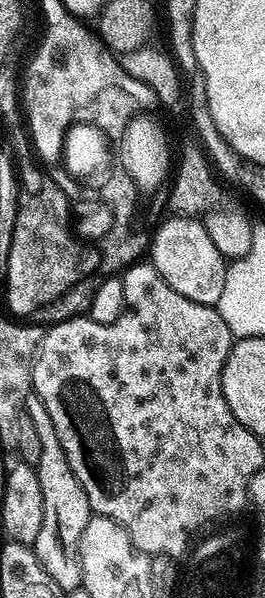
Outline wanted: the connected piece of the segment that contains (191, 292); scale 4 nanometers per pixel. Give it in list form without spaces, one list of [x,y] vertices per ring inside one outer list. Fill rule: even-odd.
[[[170,216],[151,237],[151,264],[153,270],[167,282],[171,291],[179,291],[183,299],[191,299],[191,303],[203,303],[214,307],[219,303],[219,295],[223,295],[223,279],[227,262],[219,255],[215,243],[211,243],[211,235],[207,235],[204,220],[194,217]]]

